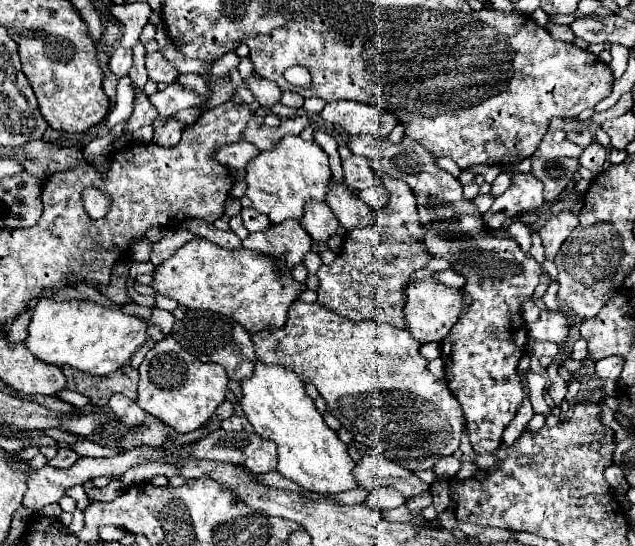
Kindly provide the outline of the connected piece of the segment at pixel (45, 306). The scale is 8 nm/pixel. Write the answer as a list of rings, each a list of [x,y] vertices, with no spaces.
[[[39,299],[31,313],[31,323],[27,327],[27,339],[25,347],[31,355],[35,355],[39,361],[57,365],[57,367],[73,367],[79,371],[85,371],[89,375],[109,375],[123,367],[131,355],[147,341],[147,325],[131,315],[125,315],[121,309],[107,309],[103,305],[97,305],[93,301],[63,301],[57,303],[53,299]]]

